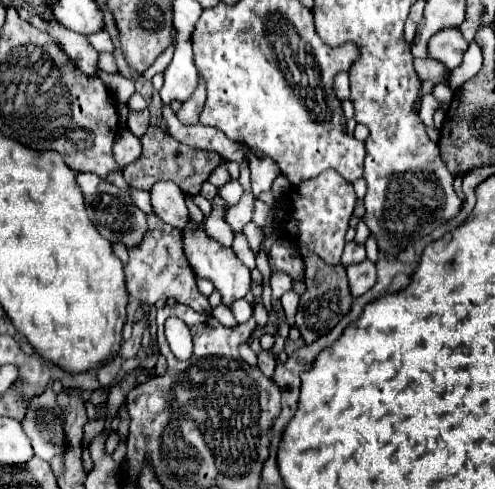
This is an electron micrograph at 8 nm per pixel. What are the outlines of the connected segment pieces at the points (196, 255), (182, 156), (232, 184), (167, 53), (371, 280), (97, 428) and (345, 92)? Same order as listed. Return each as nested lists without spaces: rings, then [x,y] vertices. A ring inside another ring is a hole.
[[[192,224],[186,226],[186,230],[184,230],[184,252],[186,252],[190,266],[196,270],[196,274],[200,278],[210,280],[216,286],[216,290],[222,294],[224,306],[230,308],[230,304],[234,300],[240,300],[250,292],[250,270],[236,258],[232,248],[222,248],[216,240],[210,240],[206,236],[204,228],[192,230]]]
[[[150,126],[148,132],[140,138],[142,142],[142,154],[136,162],[132,162],[130,166],[126,166],[124,172],[124,180],[130,188],[138,188],[138,190],[146,190],[150,192],[154,182],[158,180],[172,180],[180,186],[180,190],[184,194],[200,194],[200,186],[202,182],[208,180],[208,176],[220,166],[222,158],[216,152],[206,152],[206,150],[196,150],[190,148],[178,140],[174,140],[164,128],[160,126]]]
[[[230,180],[226,186],[222,186],[222,188],[220,188],[220,196],[222,196],[230,206],[232,206],[232,204],[236,204],[236,202],[240,200],[242,192],[244,192],[244,188],[240,186],[240,182],[238,182],[238,180]]]
[[[174,27],[172,30],[172,38],[172,44],[156,59],[154,64],[143,73],[143,76],[147,80],[150,81],[156,74],[163,73],[171,62],[176,48],[176,30]]]
[[[364,260],[360,264],[354,264],[346,272],[348,272],[350,294],[354,298],[366,294],[376,284],[376,266],[370,260]]]
[[[104,417],[98,418],[98,420],[89,421],[84,426],[84,437],[82,444],[88,447],[95,436],[101,433],[105,427]]]
[[[338,72],[334,80],[334,92],[340,100],[348,100],[350,96],[350,84],[348,84],[348,72]]]

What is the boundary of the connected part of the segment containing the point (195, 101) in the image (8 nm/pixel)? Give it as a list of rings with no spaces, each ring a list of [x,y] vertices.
[[[200,76],[200,82],[198,82],[198,88],[194,90],[192,98],[188,98],[182,108],[176,112],[178,120],[182,124],[196,124],[198,122],[198,116],[202,112],[202,106],[206,102],[206,84],[202,82],[202,76]]]

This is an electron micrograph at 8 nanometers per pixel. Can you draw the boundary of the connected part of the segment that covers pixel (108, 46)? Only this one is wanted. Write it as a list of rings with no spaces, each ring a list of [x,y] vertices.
[[[106,30],[87,35],[86,37],[98,52],[108,52],[108,54],[114,52],[114,44],[112,44],[112,40],[110,40],[110,36],[108,36]]]

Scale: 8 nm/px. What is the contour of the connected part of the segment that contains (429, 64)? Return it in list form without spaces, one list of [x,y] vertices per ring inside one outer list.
[[[424,58],[424,60],[414,60],[414,68],[420,80],[440,80],[440,76],[444,74],[444,66],[440,66],[440,62],[434,62],[432,58]]]

